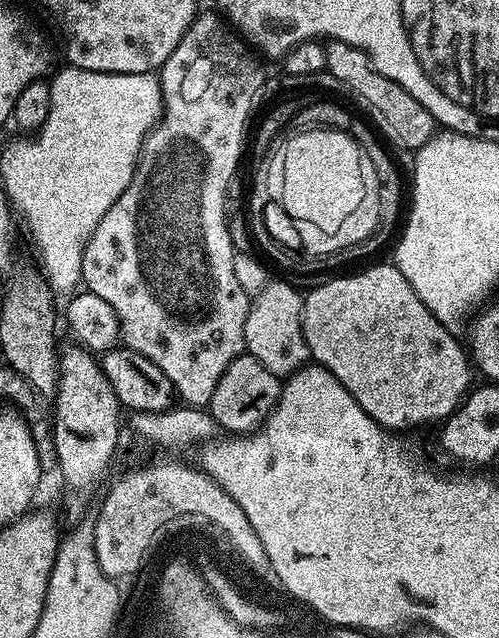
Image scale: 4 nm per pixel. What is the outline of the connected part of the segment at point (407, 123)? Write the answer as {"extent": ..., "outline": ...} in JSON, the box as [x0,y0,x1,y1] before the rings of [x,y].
{"extent":[325,42,435,153],"outline":[[[330,42],[325,47],[325,70],[339,77],[341,86],[346,92],[354,91],[365,102],[366,109],[373,114],[372,126],[394,148],[402,147],[409,153],[416,153],[426,141],[433,138],[435,124],[431,113],[427,113],[427,109],[423,109],[423,105],[419,105],[419,101],[415,101],[415,97],[411,97],[411,93],[407,93],[403,85],[383,77],[383,73],[375,69],[373,60],[365,52],[346,43]]]}

